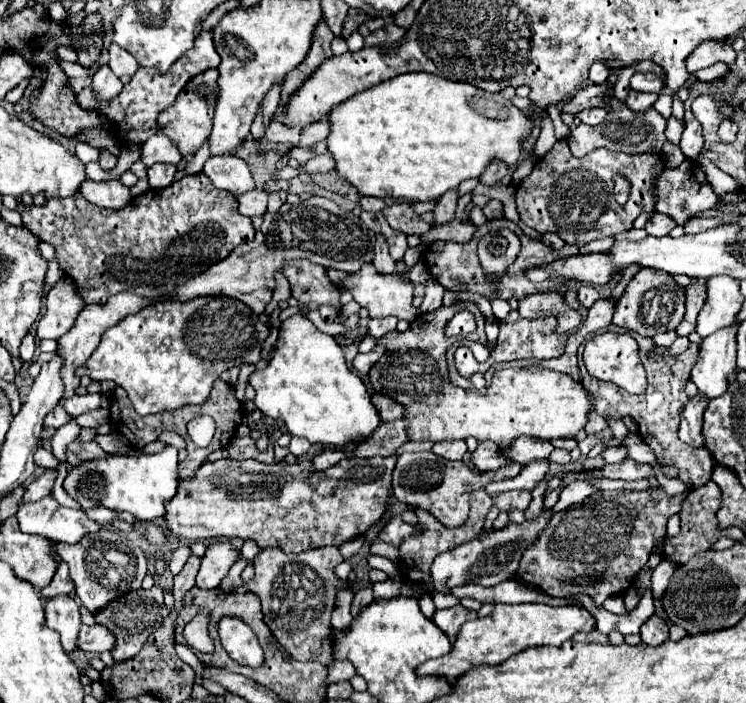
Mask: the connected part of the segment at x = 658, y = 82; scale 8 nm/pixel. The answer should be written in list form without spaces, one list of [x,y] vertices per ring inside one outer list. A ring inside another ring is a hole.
[[[634,73],[630,79],[630,87],[634,91],[646,91],[646,93],[662,93],[664,81],[662,77],[654,73]]]

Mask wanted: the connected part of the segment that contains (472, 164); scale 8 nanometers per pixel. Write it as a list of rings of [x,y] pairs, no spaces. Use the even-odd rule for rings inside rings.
[[[408,73],[408,75],[398,75],[394,79],[388,79],[376,87],[370,87],[354,97],[350,97],[348,101],[344,101],[342,105],[338,105],[336,109],[330,111],[328,115],[328,123],[330,123],[330,135],[326,137],[326,145],[328,151],[332,153],[334,161],[336,161],[336,173],[348,181],[350,185],[354,185],[358,189],[360,195],[370,195],[370,197],[394,197],[394,199],[414,199],[414,201],[430,201],[436,199],[440,195],[444,195],[448,189],[458,187],[462,181],[472,179],[472,177],[480,177],[482,171],[486,169],[486,165],[492,159],[502,159],[508,165],[514,165],[520,159],[520,145],[522,139],[530,135],[530,119],[516,109],[508,99],[502,97],[502,93],[484,93],[482,89],[470,85],[470,83],[456,83],[438,75],[430,75],[430,73]]]

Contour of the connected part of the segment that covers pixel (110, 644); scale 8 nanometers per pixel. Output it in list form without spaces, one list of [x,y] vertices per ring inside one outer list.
[[[82,625],[78,633],[78,649],[102,653],[114,649],[114,635],[102,625]]]

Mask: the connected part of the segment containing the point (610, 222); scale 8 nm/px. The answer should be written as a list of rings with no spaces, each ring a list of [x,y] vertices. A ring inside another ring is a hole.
[[[558,141],[552,147],[550,153],[546,153],[542,159],[536,161],[534,171],[520,183],[518,191],[516,191],[516,205],[518,205],[518,213],[520,219],[536,229],[538,233],[558,233],[568,245],[586,245],[594,239],[602,239],[602,237],[614,237],[616,233],[624,233],[628,229],[632,229],[634,219],[640,213],[652,213],[654,211],[654,197],[652,197],[652,179],[664,169],[664,163],[660,159],[660,155],[624,155],[624,153],[614,153],[614,151],[606,151],[606,149],[596,149],[592,153],[588,153],[586,157],[574,157],[568,149],[568,145],[564,145],[564,149],[558,149]],[[616,173],[626,173],[626,177],[632,181],[632,193],[628,203],[622,207],[614,201],[614,183],[612,177]]]

